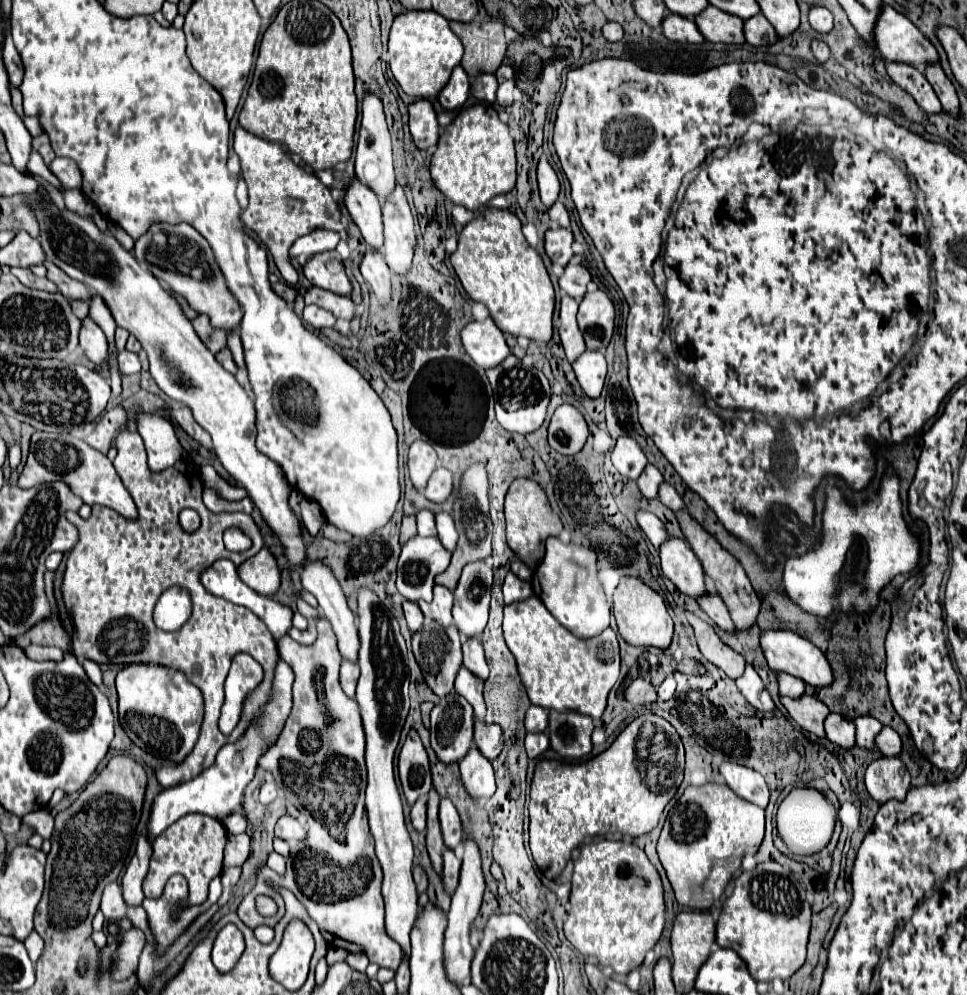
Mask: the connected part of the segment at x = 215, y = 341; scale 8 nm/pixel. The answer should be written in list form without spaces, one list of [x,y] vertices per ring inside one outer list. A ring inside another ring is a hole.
[[[199,315],[199,317],[195,317],[191,323],[193,323],[195,333],[197,333],[199,339],[205,343],[205,347],[211,349],[211,353],[221,351],[221,347],[227,345],[227,335],[221,333],[221,329],[213,329],[213,327],[209,325],[209,317]]]

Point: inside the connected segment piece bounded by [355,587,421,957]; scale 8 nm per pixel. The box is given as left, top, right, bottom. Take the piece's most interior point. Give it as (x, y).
(382, 697)

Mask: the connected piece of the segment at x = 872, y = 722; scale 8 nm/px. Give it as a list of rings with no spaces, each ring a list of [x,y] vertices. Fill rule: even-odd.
[[[857,717],[855,721],[857,727],[857,745],[865,749],[875,749],[875,737],[883,729],[883,725],[875,717]]]

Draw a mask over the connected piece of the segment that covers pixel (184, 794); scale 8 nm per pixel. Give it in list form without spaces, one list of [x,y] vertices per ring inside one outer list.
[[[279,659],[279,663],[277,663],[273,683],[275,683],[273,685],[273,701],[269,701],[269,705],[265,707],[265,717],[261,717],[257,725],[249,727],[249,731],[243,735],[241,741],[237,741],[235,745],[225,745],[219,751],[217,761],[209,769],[205,769],[203,773],[193,777],[191,781],[179,783],[179,785],[169,787],[169,789],[163,789],[153,799],[151,815],[149,815],[149,823],[147,823],[147,839],[149,841],[153,841],[171,823],[175,823],[179,817],[183,817],[187,813],[203,813],[203,815],[209,815],[209,817],[215,817],[215,819],[221,821],[221,819],[225,819],[227,815],[231,815],[239,807],[243,791],[245,791],[247,783],[253,779],[255,771],[257,771],[259,757],[265,753],[265,749],[281,733],[285,717],[289,717],[289,713],[291,713],[293,669],[283,659]]]

